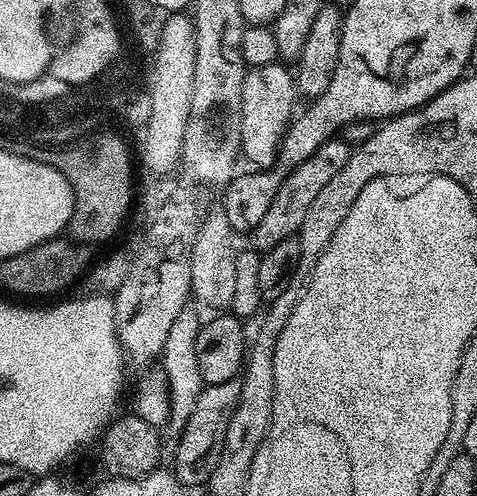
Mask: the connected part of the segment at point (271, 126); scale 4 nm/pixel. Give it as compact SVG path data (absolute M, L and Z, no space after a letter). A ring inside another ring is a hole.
M283 63L248 68L242 82L242 122L240 123L240 151L243 159L257 169L269 168L276 160L280 139L294 119L292 107L298 101L293 73Z

